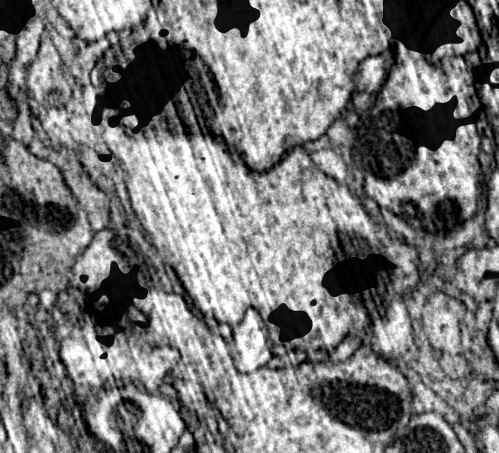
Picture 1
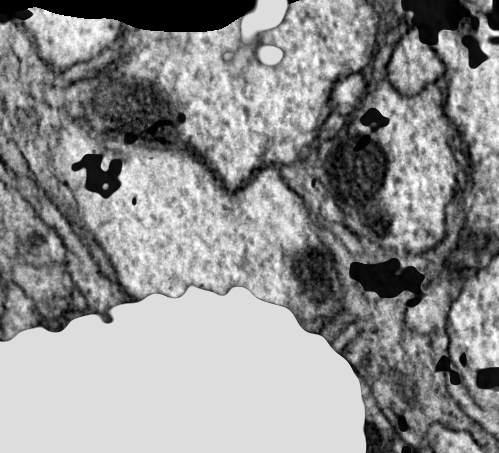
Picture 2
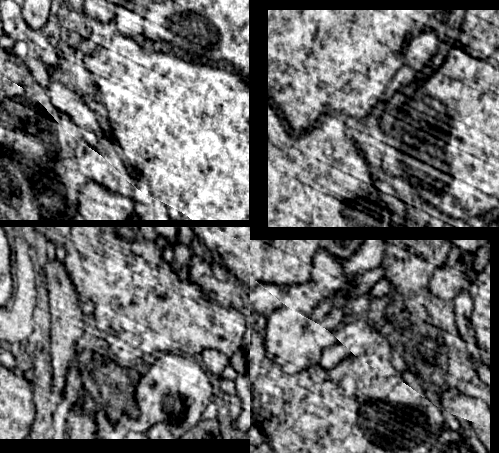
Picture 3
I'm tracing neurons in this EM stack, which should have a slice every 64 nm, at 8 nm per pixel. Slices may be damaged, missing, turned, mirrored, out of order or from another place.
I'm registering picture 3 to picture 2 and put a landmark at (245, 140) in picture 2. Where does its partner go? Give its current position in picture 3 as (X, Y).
(313, 88)

